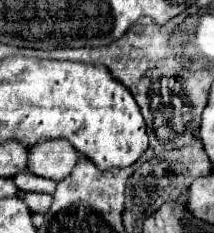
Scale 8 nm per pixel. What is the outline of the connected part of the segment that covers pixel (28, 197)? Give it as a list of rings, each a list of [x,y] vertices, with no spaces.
[[[23,193],[21,197],[31,207],[31,211],[39,215],[45,215],[53,201],[53,195],[47,195],[47,193]]]

